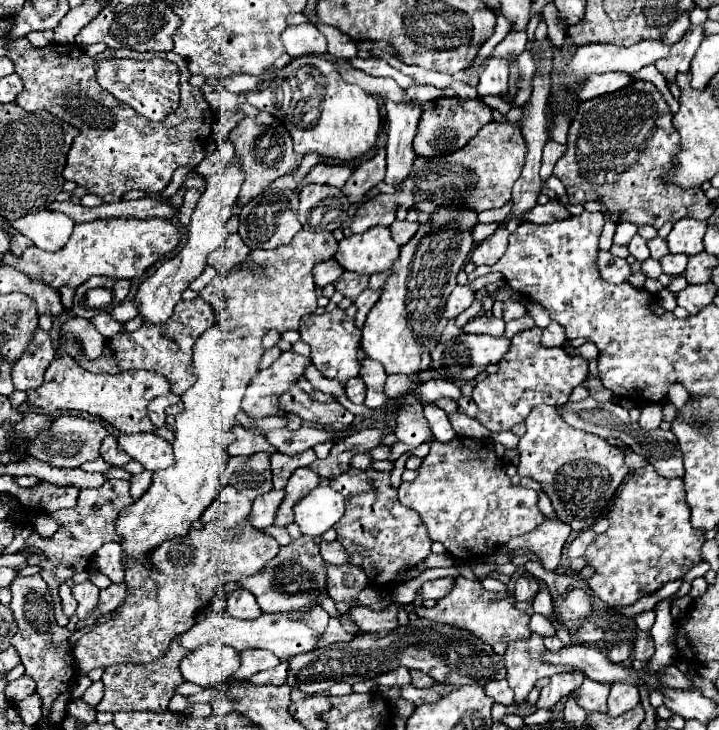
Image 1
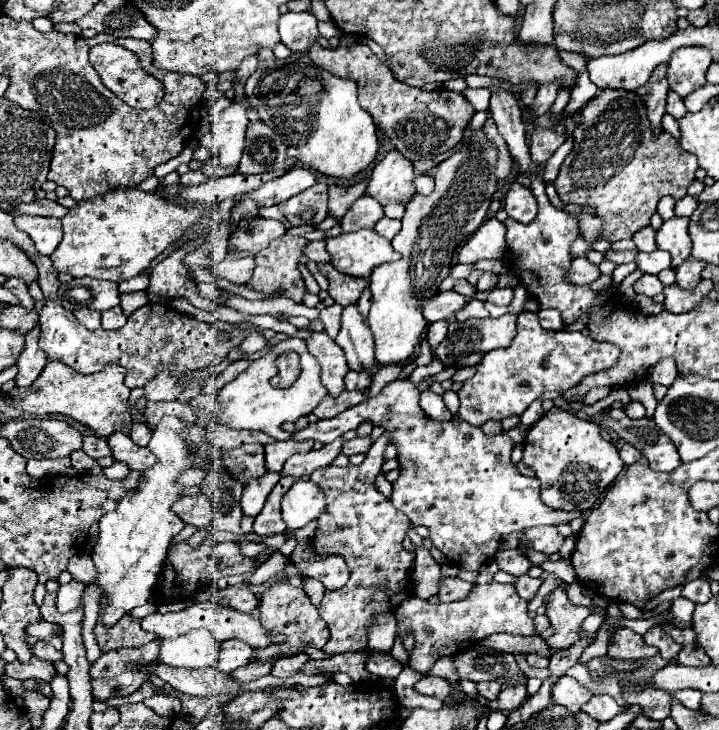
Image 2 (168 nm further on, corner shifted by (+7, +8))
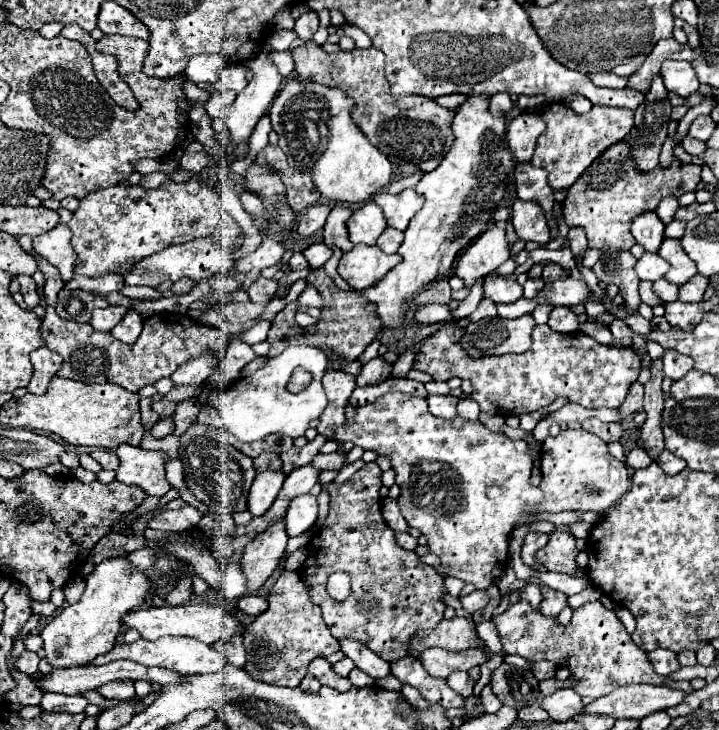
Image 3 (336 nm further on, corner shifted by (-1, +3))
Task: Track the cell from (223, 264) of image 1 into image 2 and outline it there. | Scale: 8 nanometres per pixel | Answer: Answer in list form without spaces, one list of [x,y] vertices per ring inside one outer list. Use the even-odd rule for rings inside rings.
[[[230,253],[226,259],[216,267],[216,277],[224,277],[232,281],[234,285],[248,285],[254,271],[254,257],[248,259],[236,259]]]

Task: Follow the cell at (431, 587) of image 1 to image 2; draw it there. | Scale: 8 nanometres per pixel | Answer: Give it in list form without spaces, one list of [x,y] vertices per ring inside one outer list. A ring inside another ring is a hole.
[[[444,577],[440,581],[440,601],[450,603],[450,601],[462,601],[468,597],[468,593],[474,589],[474,583],[466,583],[458,577]]]

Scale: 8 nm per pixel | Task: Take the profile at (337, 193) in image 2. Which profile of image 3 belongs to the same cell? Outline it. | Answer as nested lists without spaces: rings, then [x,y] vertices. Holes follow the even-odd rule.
[[[336,204],[324,224],[324,244],[328,246],[338,246],[344,252],[348,252],[354,244],[348,238],[348,228],[346,228],[346,220],[352,216],[352,210],[348,206]]]

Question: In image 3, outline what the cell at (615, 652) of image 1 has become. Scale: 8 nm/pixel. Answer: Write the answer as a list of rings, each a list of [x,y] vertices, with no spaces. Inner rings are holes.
[[[654,650],[654,652],[648,652],[648,660],[652,662],[654,666],[654,672],[660,674],[660,676],[668,676],[670,672],[676,672],[680,668],[678,660],[676,660],[676,654],[670,652],[670,650]]]

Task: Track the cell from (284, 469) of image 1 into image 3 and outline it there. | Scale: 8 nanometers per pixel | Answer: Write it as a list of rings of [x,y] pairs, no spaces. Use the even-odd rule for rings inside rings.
[[[318,434],[312,442],[308,442],[306,446],[302,446],[302,448],[290,448],[290,450],[286,450],[286,452],[282,452],[280,454],[280,458],[282,458],[282,472],[284,474],[290,474],[294,468],[300,468],[300,466],[306,466],[306,464],[310,464],[312,462],[312,458],[318,454],[318,450],[324,446],[324,442],[326,442],[326,436],[322,436],[322,434]]]

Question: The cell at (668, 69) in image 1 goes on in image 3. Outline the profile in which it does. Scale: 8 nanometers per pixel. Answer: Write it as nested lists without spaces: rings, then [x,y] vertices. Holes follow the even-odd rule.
[[[660,76],[652,82],[644,102],[634,112],[634,128],[628,134],[628,142],[632,146],[632,158],[636,168],[646,172],[658,164],[660,148],[666,140],[666,130],[670,122],[672,104],[668,100],[668,90]]]

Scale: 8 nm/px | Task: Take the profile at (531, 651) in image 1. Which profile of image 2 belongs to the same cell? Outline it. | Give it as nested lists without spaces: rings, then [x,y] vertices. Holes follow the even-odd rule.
[[[502,687],[498,699],[488,703],[486,709],[490,709],[490,711],[514,711],[522,705],[524,699],[526,699],[524,687]]]

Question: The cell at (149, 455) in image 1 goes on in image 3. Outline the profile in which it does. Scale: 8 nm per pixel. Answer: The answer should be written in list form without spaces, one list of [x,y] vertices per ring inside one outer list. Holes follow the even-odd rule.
[[[120,444],[116,450],[120,458],[120,466],[116,470],[116,478],[124,484],[134,484],[146,490],[146,494],[164,496],[170,490],[170,484],[164,478],[164,452],[150,452],[140,446]]]

